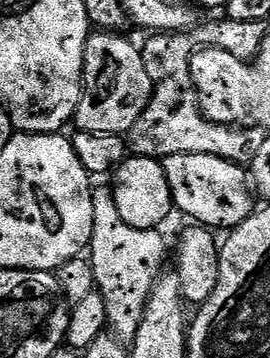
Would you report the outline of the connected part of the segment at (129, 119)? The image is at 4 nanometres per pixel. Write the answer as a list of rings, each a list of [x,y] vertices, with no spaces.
[[[98,30],[92,31],[88,36],[85,58],[83,59],[83,93],[73,121],[74,127],[78,131],[92,132],[97,135],[125,134],[135,125],[137,118],[141,118],[141,114],[149,106],[151,94],[155,91],[155,83],[149,78],[149,70],[145,70],[140,45],[126,40],[127,38],[123,34]]]

